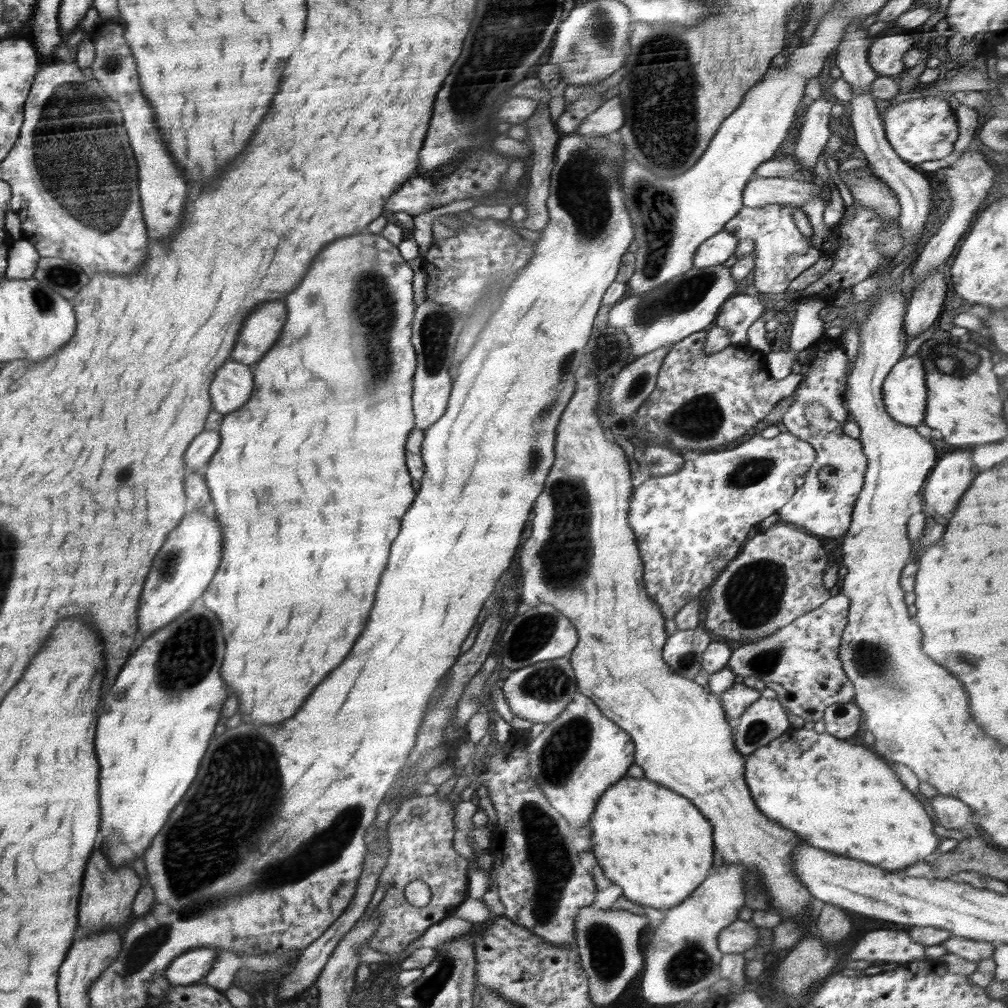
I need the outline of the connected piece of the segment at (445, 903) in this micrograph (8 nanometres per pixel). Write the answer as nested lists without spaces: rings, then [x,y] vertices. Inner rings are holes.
[[[417,795],[400,806],[394,813],[388,826],[388,840],[390,841],[390,854],[386,866],[378,878],[378,885],[386,888],[383,899],[377,906],[376,913],[380,913],[380,926],[370,940],[368,946],[378,953],[393,955],[407,948],[408,944],[420,938],[432,925],[438,924],[442,919],[450,917],[454,910],[467,896],[469,860],[461,857],[453,846],[456,825],[454,825],[454,806],[448,799],[440,799],[436,795]],[[416,879],[424,881],[431,891],[430,902],[424,907],[417,908],[407,902],[404,891],[406,885]]]

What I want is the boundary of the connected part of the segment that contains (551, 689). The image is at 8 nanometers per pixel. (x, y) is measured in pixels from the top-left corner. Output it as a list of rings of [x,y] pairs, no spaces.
[[[569,654],[513,670],[502,686],[505,700],[514,716],[519,716],[533,723],[543,722],[545,724],[556,720],[556,717],[574,699],[574,695],[579,692]]]

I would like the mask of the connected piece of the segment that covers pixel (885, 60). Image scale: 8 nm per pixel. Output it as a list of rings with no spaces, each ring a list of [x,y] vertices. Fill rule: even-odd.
[[[889,27],[871,42],[868,62],[878,75],[901,77],[907,71],[904,55],[913,48],[915,42],[911,31]]]

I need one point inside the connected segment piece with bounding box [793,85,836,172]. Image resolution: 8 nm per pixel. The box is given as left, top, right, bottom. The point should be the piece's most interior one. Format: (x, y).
(814, 133)

